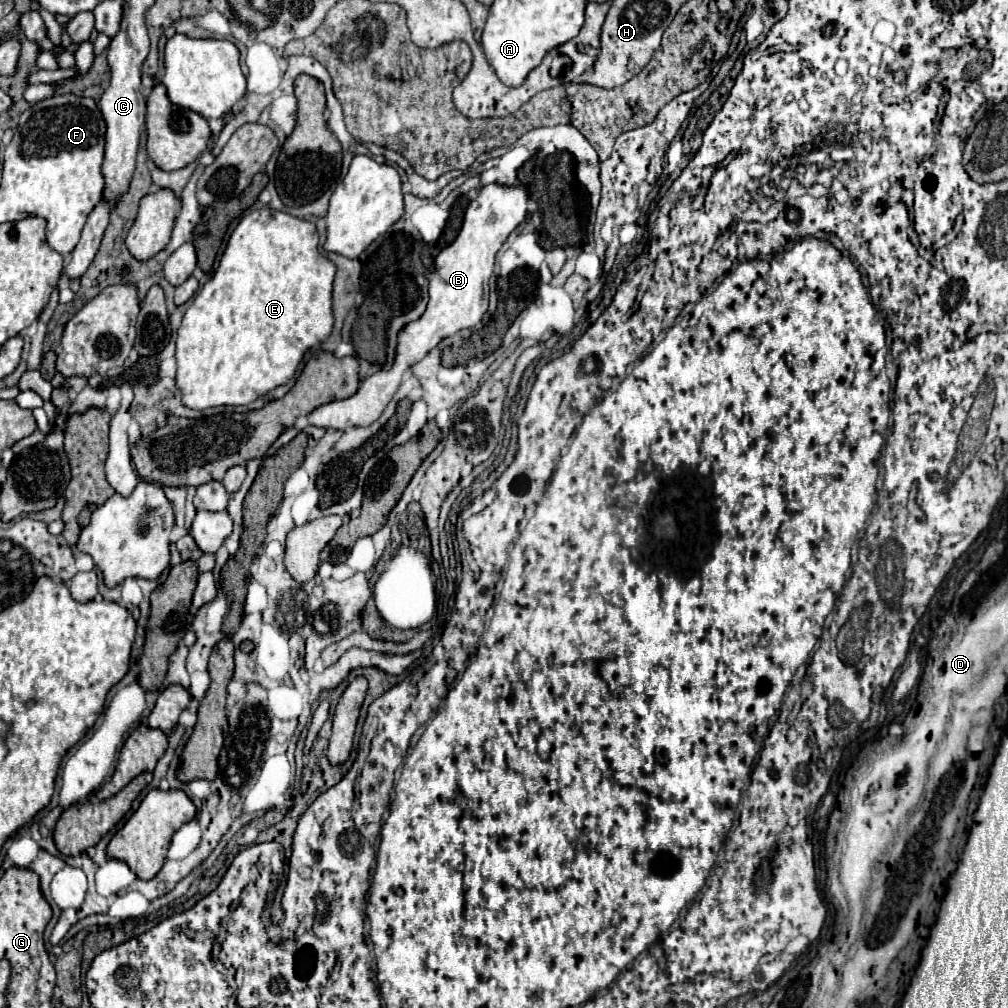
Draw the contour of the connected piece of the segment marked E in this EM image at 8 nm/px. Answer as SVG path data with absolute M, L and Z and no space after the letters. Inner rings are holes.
M261 208L261 210L243 214L243 218L239 220L239 224L235 226L235 230L229 236L227 248L223 252L223 258L221 258L213 278L193 298L193 302L189 304L189 308L183 316L183 322L179 326L175 358L177 361L177 386L183 390L183 404L187 404L193 410L203 410L203 408L211 408L211 406L247 405L249 402L257 400L259 396L267 394L269 390L289 382L291 376L295 374L299 362L303 360L303 354L309 348L325 342L327 336L331 334L331 328L333 328L331 298L333 298L335 270L337 270L337 266L327 256L321 256L321 252L319 252L319 234L317 234L317 228L313 222L285 214L285 211L282 210L271 210L271 208Z

